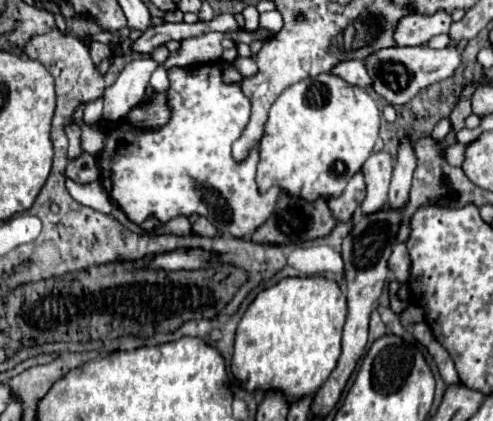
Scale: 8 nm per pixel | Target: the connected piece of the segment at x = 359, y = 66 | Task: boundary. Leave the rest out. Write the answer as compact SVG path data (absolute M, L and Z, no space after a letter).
M356 60L340 62L340 66L334 66L330 70L330 74L336 74L338 78L344 78L352 86L360 86L360 88L372 86L372 80L370 80L370 76L366 72L364 62L356 62Z

